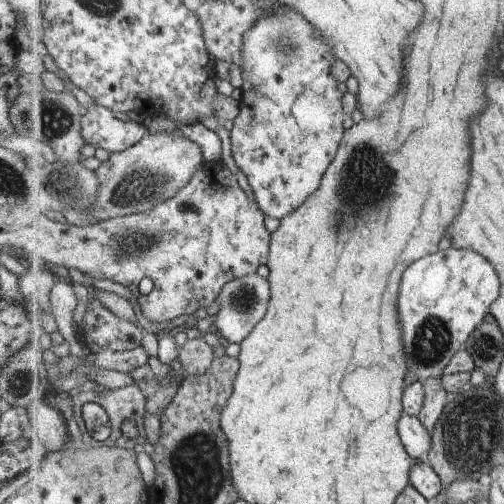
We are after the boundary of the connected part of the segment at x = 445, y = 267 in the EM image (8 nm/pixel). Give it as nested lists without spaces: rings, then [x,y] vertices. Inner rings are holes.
[[[450,246],[411,264],[403,276],[403,296],[399,300],[411,372],[421,381],[442,376],[451,359],[483,324],[499,294],[501,282],[495,268],[475,250]]]

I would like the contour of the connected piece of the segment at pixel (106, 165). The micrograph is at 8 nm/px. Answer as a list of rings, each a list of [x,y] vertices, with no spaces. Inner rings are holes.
[[[159,131],[152,135],[148,134],[135,146],[123,152],[110,153],[108,160],[101,162],[96,172],[102,182],[102,190],[98,196],[96,207],[86,212],[99,220],[106,221],[107,219],[117,219],[127,215],[153,211],[158,205],[174,199],[191,182],[196,173],[205,166],[205,163],[203,150],[201,150],[199,143],[186,135],[179,136],[175,131]]]

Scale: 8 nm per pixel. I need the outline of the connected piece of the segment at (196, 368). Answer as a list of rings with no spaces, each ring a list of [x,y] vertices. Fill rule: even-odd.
[[[197,336],[183,344],[179,358],[188,375],[201,376],[210,371],[217,354],[217,350],[209,346],[203,337]]]

